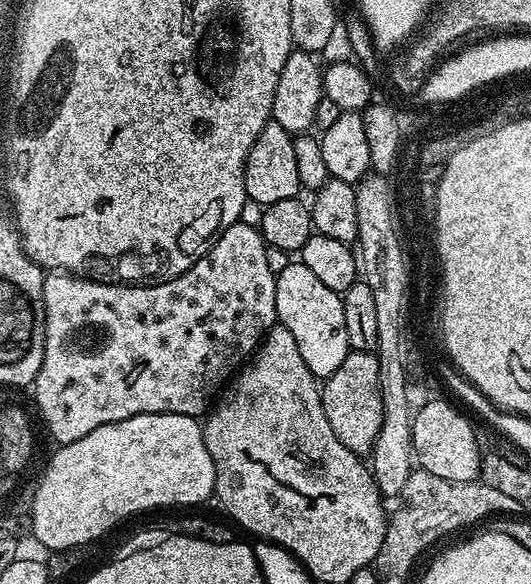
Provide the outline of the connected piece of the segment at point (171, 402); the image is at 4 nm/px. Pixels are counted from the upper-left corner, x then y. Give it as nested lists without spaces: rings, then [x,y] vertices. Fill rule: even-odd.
[[[238,220],[233,226],[224,227],[216,235],[213,247],[200,259],[194,261],[187,272],[177,278],[158,281],[156,284],[118,284],[115,282],[95,282],[68,272],[49,272],[43,284],[43,304],[45,305],[45,355],[36,380],[31,384],[33,398],[37,401],[37,410],[54,438],[54,443],[64,444],[83,440],[87,432],[95,432],[103,424],[115,424],[140,414],[182,414],[200,419],[210,409],[214,401],[213,393],[224,387],[234,377],[235,371],[252,355],[261,344],[266,332],[277,322],[275,308],[274,267],[269,267],[270,251],[265,245],[260,229],[256,225],[248,226],[245,220]]]

